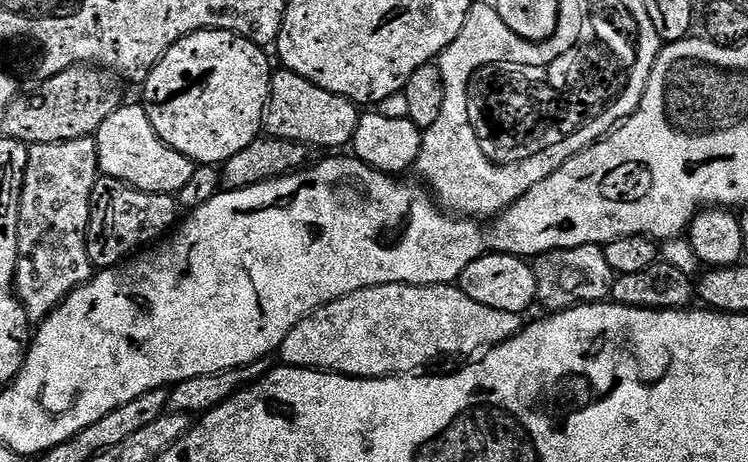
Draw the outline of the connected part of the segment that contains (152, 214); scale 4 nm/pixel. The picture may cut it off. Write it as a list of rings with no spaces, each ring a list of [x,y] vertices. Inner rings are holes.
[[[100,176],[92,191],[88,253],[93,269],[115,268],[141,250],[165,239],[178,223],[178,200],[172,194],[143,192],[118,178]]]

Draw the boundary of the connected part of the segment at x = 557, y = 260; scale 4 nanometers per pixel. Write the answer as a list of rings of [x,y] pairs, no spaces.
[[[587,244],[577,248],[559,248],[535,257],[536,299],[548,307],[549,313],[561,312],[579,304],[598,304],[607,301],[612,294],[612,287],[617,273],[612,271],[610,262],[599,244]]]

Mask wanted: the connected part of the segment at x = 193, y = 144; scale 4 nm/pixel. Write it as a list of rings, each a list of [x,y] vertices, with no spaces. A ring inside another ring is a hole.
[[[207,28],[205,32],[195,32],[189,36],[182,37],[177,44],[152,67],[151,72],[148,73],[142,84],[142,87],[144,87],[142,106],[146,110],[146,114],[150,118],[154,130],[158,134],[158,138],[162,138],[162,142],[166,142],[171,148],[178,150],[185,158],[196,164],[223,166],[230,158],[234,158],[234,154],[238,154],[238,150],[246,150],[246,146],[250,146],[250,142],[254,142],[261,135],[264,126],[264,108],[268,104],[268,95],[270,94],[270,82],[272,81],[274,65],[268,61],[268,56],[264,52],[267,51],[253,40],[248,40],[245,36],[237,36],[234,32],[222,32],[218,28]]]

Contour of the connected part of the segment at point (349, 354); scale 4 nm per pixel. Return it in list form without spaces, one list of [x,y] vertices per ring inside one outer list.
[[[383,284],[363,288],[354,294],[346,294],[329,304],[315,308],[282,342],[278,350],[285,365],[293,368],[318,368],[326,372],[341,372],[343,376],[362,376],[375,380],[378,376],[402,376],[416,374],[439,356],[452,356],[461,352],[468,356],[506,342],[519,334],[526,323],[518,312],[494,310],[466,298],[464,291],[456,284]]]

